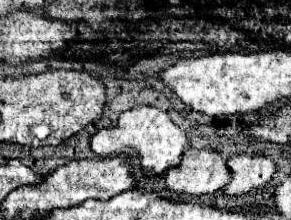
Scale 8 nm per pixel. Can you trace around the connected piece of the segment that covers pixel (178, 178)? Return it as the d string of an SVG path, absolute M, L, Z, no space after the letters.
M185 150L179 166L165 172L165 184L171 192L207 196L221 190L231 180L221 154L213 150Z

